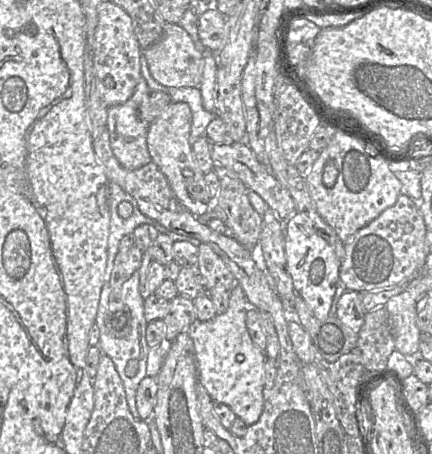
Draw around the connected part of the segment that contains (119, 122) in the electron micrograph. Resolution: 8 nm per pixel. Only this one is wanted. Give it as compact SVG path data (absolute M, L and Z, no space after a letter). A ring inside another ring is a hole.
M142 78L127 102L108 108L107 129L112 152L127 170L138 169L151 161L147 146L150 125L138 113L139 105L149 91Z

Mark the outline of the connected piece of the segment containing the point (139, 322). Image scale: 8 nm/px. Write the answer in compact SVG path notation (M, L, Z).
M104 283L94 325L100 331L98 346L102 349L104 355L108 356L113 361L125 388L128 406L132 414L137 417L136 392L140 382L147 376L147 357L150 351L150 347L148 346L145 338L145 331L148 322L145 320L145 318L133 320L132 331L121 338L113 336L112 333L107 333L105 330L104 321L107 309L110 307L109 297L110 286L108 283Z

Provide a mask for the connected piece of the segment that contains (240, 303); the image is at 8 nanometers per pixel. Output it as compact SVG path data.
M237 285L230 293L227 309L214 318L193 323L190 329L197 362L199 383L214 402L227 405L246 425L256 423L264 408L265 362L266 355L251 339L246 328L246 313L250 309L242 288Z

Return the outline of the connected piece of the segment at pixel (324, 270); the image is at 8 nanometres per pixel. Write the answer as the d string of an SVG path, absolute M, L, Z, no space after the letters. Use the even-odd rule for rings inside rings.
M295 211L294 215L285 221L285 256L286 271L292 279L295 291L316 318L320 320L327 318L340 285L341 257L331 244L316 233L308 213Z

